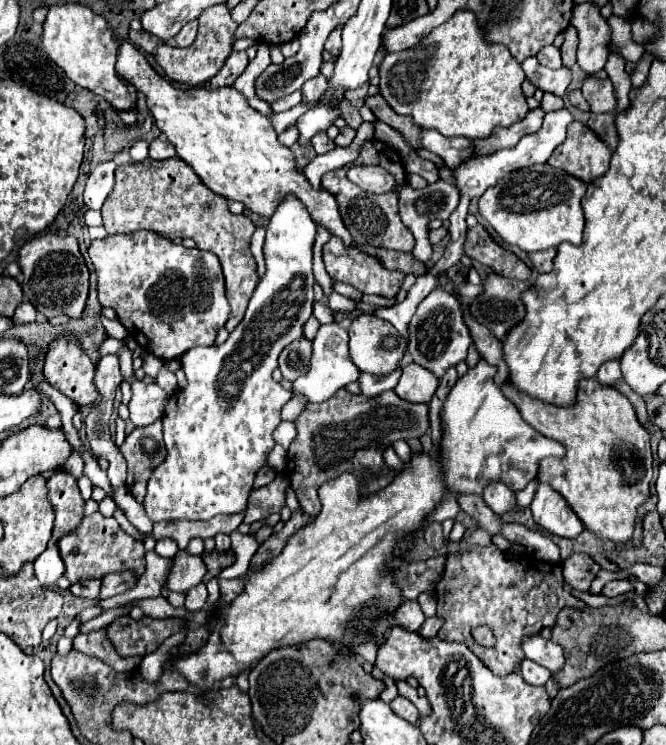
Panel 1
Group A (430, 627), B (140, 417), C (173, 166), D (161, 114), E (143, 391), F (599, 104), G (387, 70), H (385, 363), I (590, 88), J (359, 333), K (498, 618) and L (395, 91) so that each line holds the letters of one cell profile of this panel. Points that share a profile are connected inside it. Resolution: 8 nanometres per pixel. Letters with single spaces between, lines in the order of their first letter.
A
B E
C
D
F I
G L
H J
K

